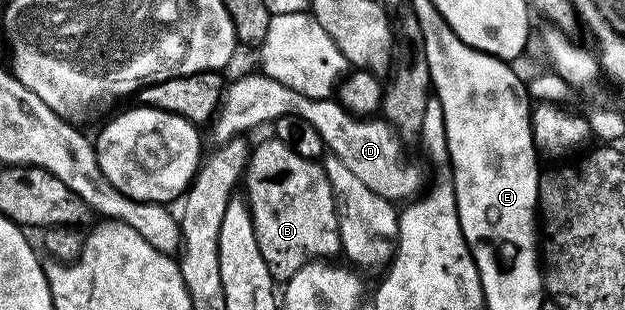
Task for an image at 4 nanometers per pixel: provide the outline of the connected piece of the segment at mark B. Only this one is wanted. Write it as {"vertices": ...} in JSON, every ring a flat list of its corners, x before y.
{"vertices":[[268,138,268,142,252,149,247,160,245,201,251,209,257,248,261,248,261,256,265,256,265,265,276,283,283,284,308,260,334,259,342,242,333,188,322,165,316,159,297,156,278,138]]}

